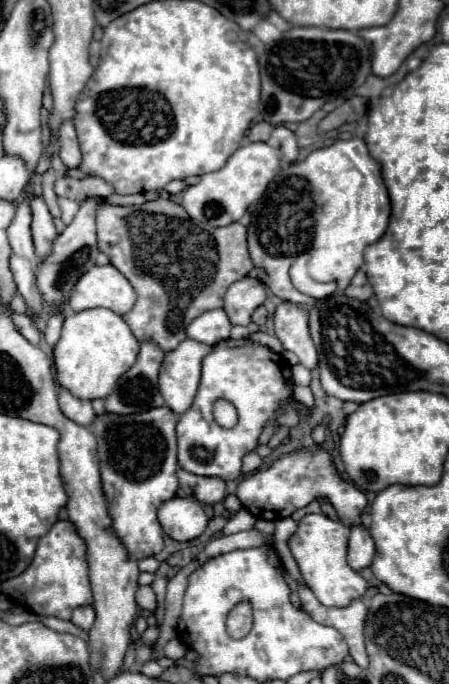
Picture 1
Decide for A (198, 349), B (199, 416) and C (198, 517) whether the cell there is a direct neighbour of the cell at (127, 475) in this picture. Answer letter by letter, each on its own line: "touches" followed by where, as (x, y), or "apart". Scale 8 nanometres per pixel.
A: touches (172, 410)
B: touches (176, 441)
C: touches (157, 515)

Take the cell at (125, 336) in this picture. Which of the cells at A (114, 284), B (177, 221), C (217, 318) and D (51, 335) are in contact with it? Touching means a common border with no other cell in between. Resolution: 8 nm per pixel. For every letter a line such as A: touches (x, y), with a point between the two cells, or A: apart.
A: touches (97, 307)
B: touches (130, 329)
C: apart
D: touches (60, 331)

